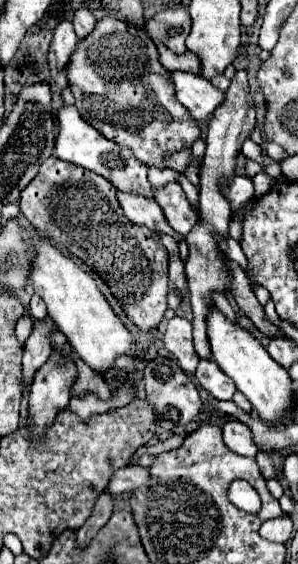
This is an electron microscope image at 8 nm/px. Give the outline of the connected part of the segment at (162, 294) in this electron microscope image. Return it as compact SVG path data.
M50 156L36 178L22 190L18 206L42 236L62 244L96 272L132 324L148 332L158 328L166 312L168 252L160 244L158 234L126 220L114 192L116 188L104 176Z

